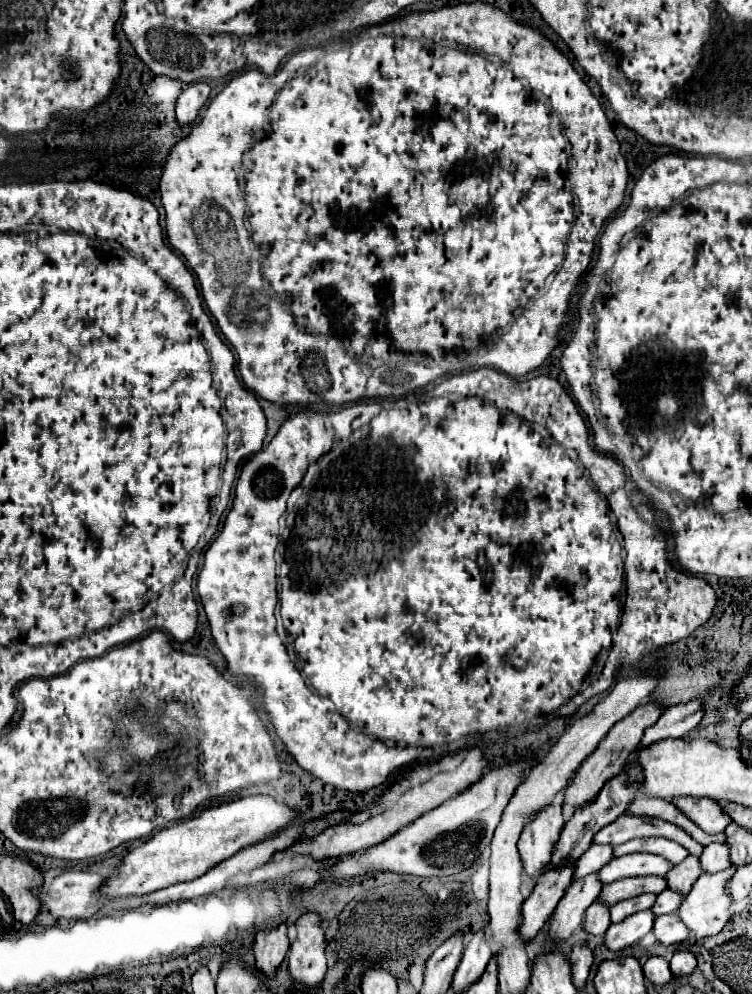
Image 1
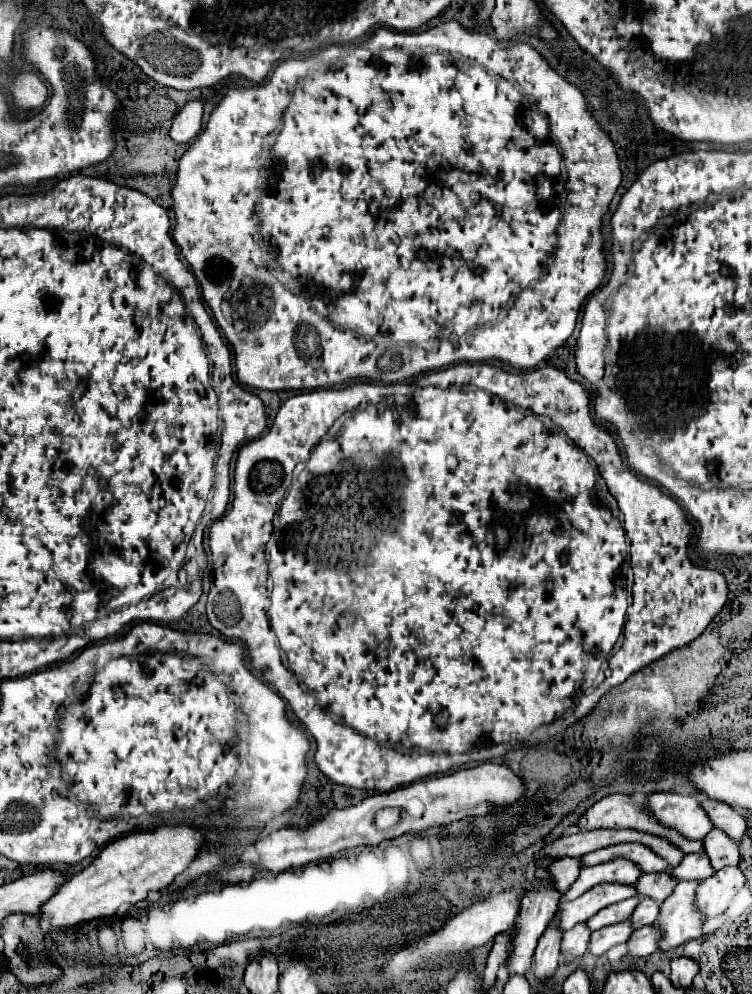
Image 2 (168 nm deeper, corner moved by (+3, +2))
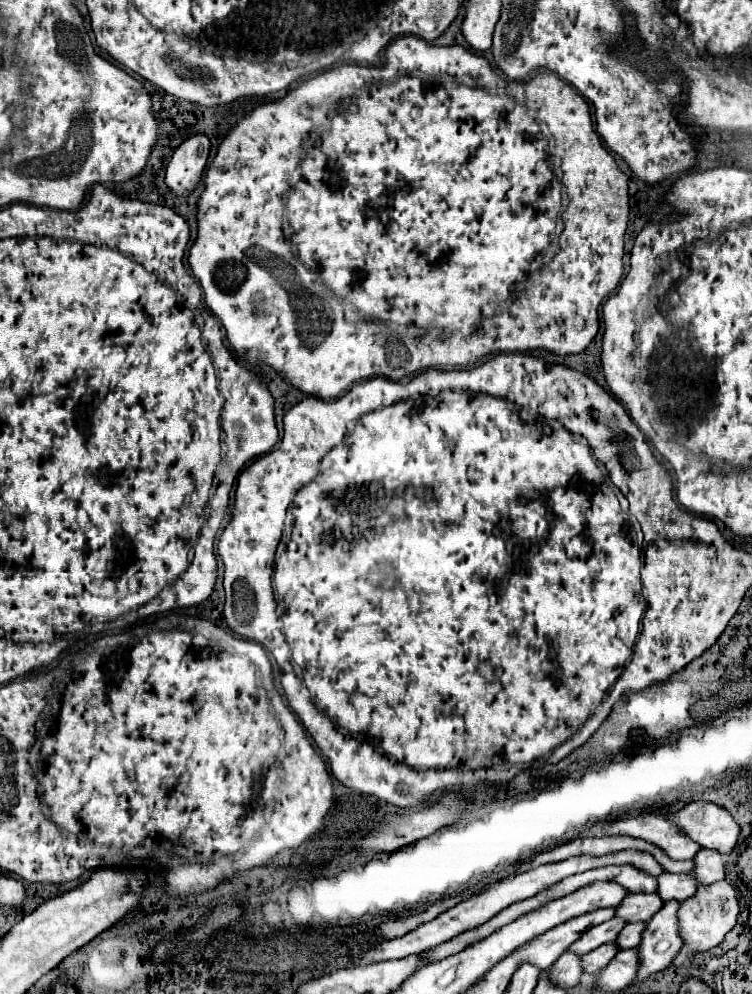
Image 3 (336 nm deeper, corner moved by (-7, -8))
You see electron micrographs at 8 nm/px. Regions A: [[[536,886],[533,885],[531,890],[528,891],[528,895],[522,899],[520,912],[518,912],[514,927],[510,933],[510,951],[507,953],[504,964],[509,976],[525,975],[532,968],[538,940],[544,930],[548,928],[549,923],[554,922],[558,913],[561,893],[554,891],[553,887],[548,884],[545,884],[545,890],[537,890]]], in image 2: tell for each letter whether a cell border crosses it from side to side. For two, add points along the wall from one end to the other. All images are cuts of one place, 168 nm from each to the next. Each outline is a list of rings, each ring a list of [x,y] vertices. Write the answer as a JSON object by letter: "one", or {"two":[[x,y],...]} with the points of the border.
{"A":"one"}

